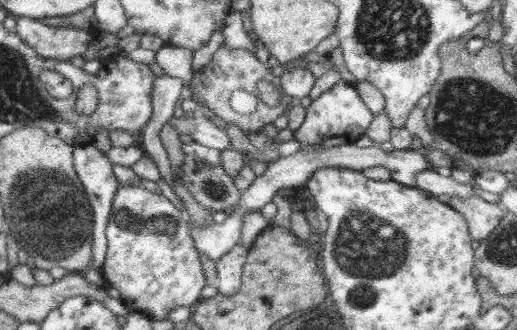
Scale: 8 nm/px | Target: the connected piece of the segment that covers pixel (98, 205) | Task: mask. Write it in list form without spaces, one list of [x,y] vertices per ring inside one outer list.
[[[91,143],[75,146],[73,151],[74,170],[85,188],[88,200],[90,201],[90,211],[92,213],[92,265],[91,268],[101,267],[104,262],[108,241],[106,237],[106,227],[110,215],[112,214],[112,203],[118,188],[118,179],[112,170],[112,161],[107,158],[106,153],[97,150]]]

